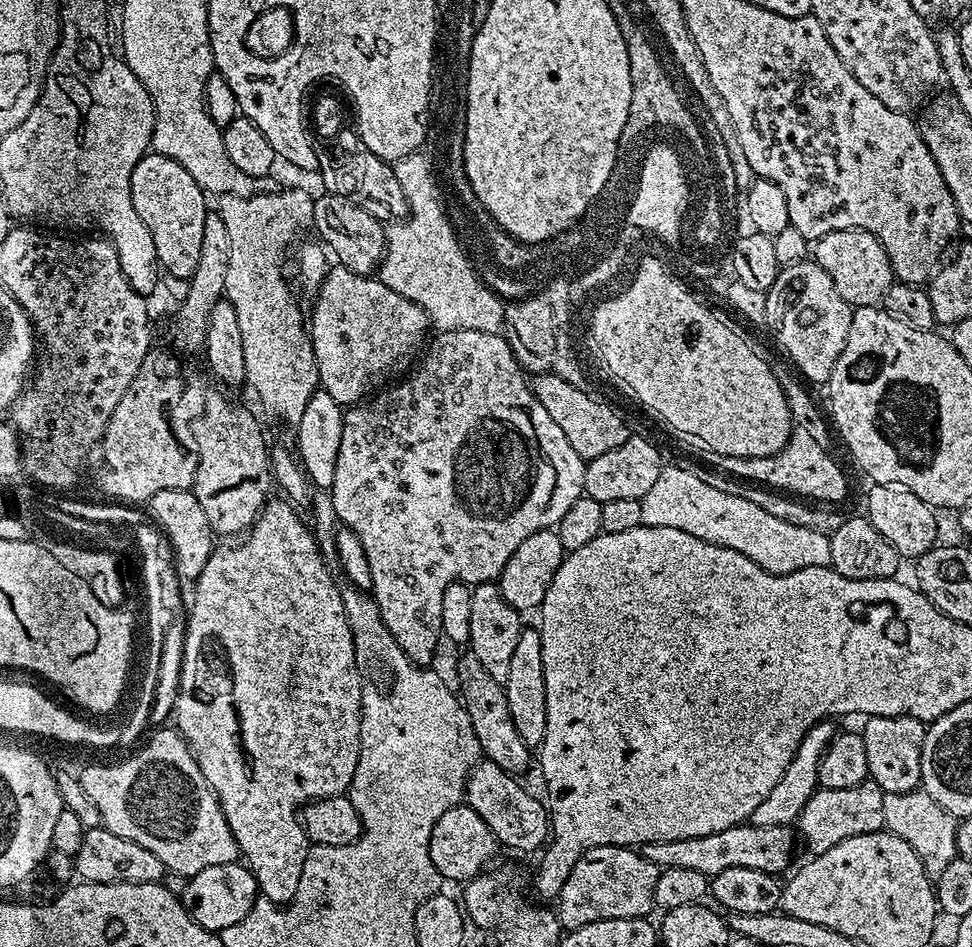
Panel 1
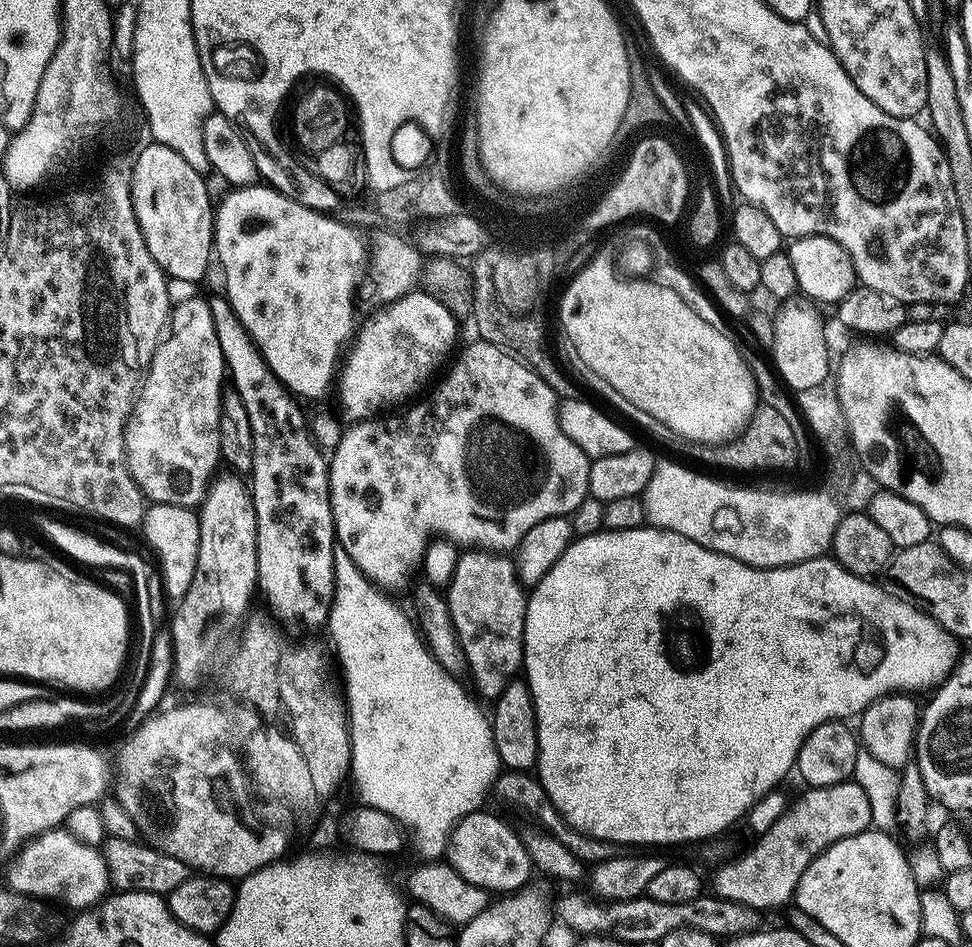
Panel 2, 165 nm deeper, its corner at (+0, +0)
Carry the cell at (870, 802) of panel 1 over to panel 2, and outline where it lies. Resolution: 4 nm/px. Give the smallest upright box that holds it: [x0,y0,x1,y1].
[712,779,873,910]

